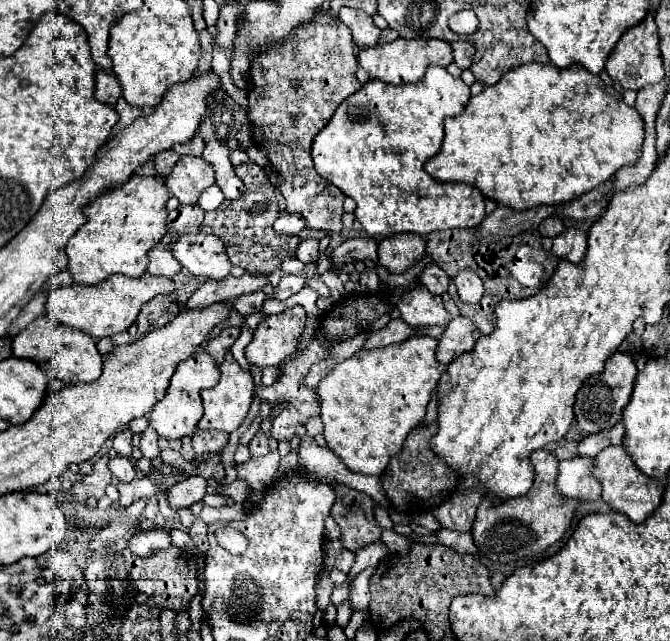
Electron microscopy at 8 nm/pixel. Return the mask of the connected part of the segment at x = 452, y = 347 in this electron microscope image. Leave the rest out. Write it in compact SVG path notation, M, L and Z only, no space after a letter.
M456 316L444 330L438 350L436 350L436 360L442 364L450 364L454 358L458 358L464 352L470 352L480 338L480 330L472 324L470 318Z

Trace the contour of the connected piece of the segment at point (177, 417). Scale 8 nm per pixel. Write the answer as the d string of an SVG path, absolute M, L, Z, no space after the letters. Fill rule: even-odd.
M202 348L198 350L198 354L190 356L184 362L180 362L174 376L172 376L172 380L170 380L170 386L168 386L168 392L166 392L164 400L158 402L152 408L152 414L150 414L150 426L156 430L156 434L160 438L166 438L166 440L180 440L184 436L192 436L196 432L198 422L204 416L200 390L202 388L212 388L218 382L218 378L220 378L218 364Z

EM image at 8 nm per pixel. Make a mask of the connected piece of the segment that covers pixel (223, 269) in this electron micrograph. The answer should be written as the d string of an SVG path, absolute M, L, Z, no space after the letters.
M206 232L182 234L170 248L176 260L196 276L226 278L230 274L230 260L224 250L224 242Z

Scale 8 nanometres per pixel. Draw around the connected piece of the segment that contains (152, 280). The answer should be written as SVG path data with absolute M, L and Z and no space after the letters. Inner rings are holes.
M114 274L94 286L70 284L54 290L52 296L48 298L48 314L60 324L84 330L94 338L104 338L116 332L126 332L134 324L142 304L146 304L158 294L172 294L172 292L174 292L174 282L166 278L158 278L150 274L144 274L140 278L128 278L122 274Z

